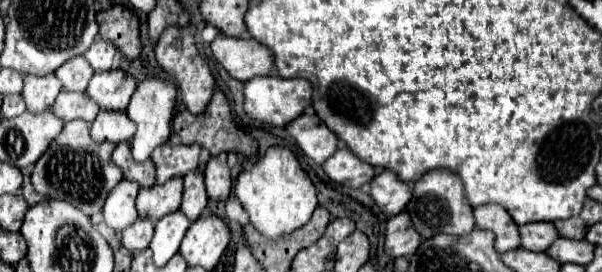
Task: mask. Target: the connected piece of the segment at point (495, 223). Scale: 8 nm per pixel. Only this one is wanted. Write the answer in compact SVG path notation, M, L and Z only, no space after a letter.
M488 204L474 208L476 226L482 230L492 230L496 234L496 250L500 254L514 250L520 246L520 232L518 224L506 214L500 204Z

